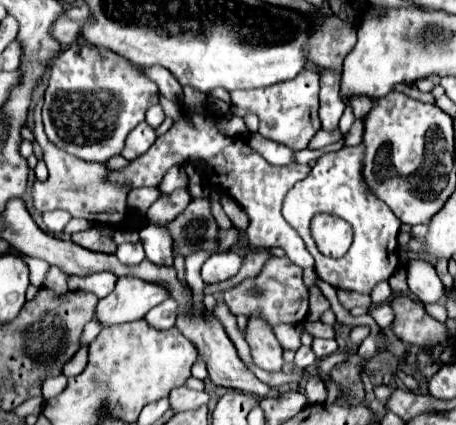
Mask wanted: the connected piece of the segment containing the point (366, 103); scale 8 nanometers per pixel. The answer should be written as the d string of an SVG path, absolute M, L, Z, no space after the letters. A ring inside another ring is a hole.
M351 96L347 98L347 104L353 108L355 118L365 118L373 106L373 98L369 96Z

